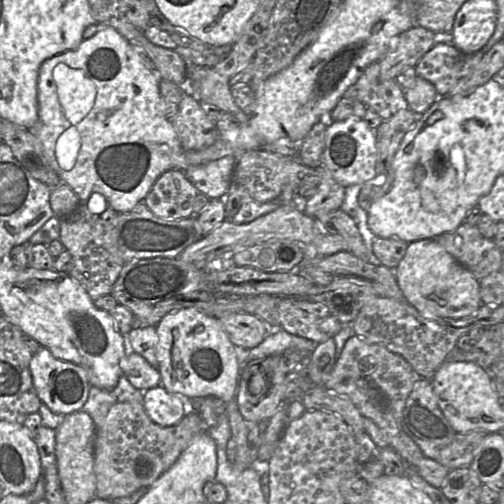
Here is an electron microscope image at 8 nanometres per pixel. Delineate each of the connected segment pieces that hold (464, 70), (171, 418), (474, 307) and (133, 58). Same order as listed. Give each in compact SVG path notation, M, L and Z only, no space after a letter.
M435 44L415 66L417 76L430 81L440 96L446 96L458 81L482 60L483 50L467 54L454 44Z
M161 385L144 391L142 404L150 419L161 427L174 426L185 416L179 396L171 394Z
M436 239L409 243L394 271L404 299L426 318L463 318L477 311L483 304L479 280Z
M106 27L98 31L91 38L82 42L72 50L65 51L43 62L38 75L38 121L30 130L38 138L42 145L43 154L50 167L58 174L62 183L68 185L78 196L81 203L87 203L91 194L102 194L117 213L131 211L144 199L156 180L166 171L179 169L185 173L189 181L199 193L203 193L210 199L225 199L232 183L232 176L236 164L235 156L225 156L200 165L190 165L186 160L186 151L182 147L175 127L165 115L165 104L159 90L159 76L154 70L147 68L140 56L134 51L132 45L115 29Z

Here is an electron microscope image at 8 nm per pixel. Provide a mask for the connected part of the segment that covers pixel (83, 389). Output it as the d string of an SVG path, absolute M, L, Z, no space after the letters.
M40 347L30 360L30 373L37 395L53 413L67 415L80 411L87 400L89 381L83 367L56 358L48 349Z

